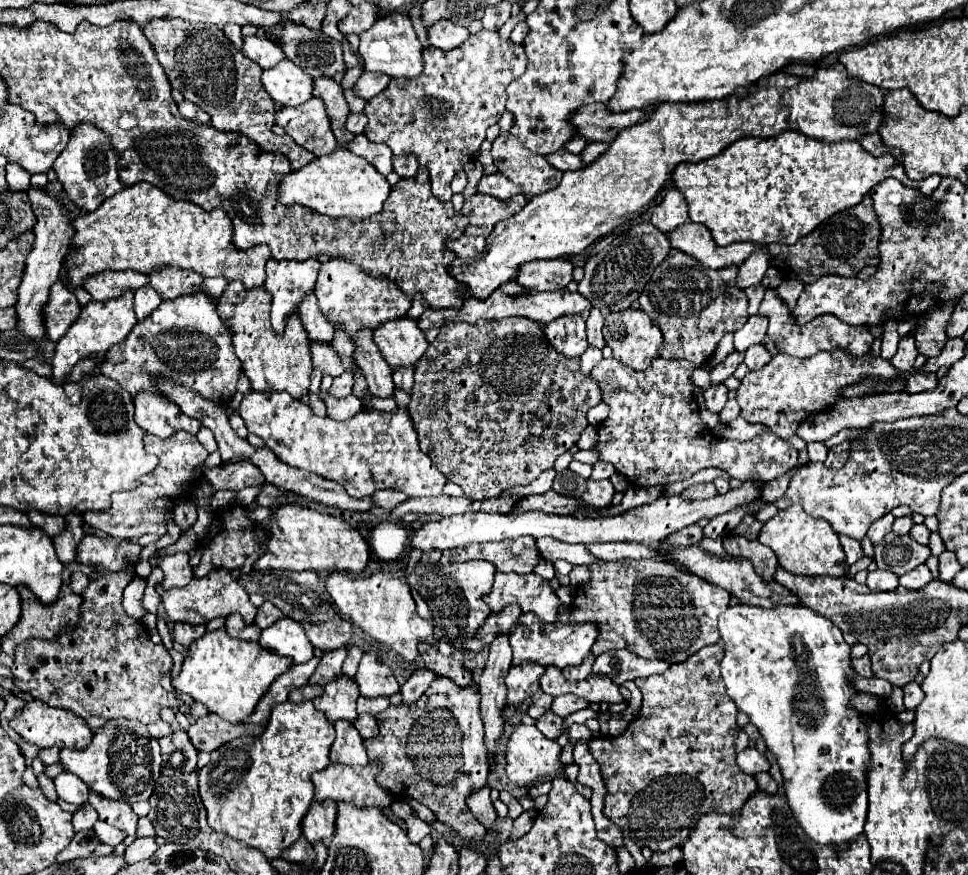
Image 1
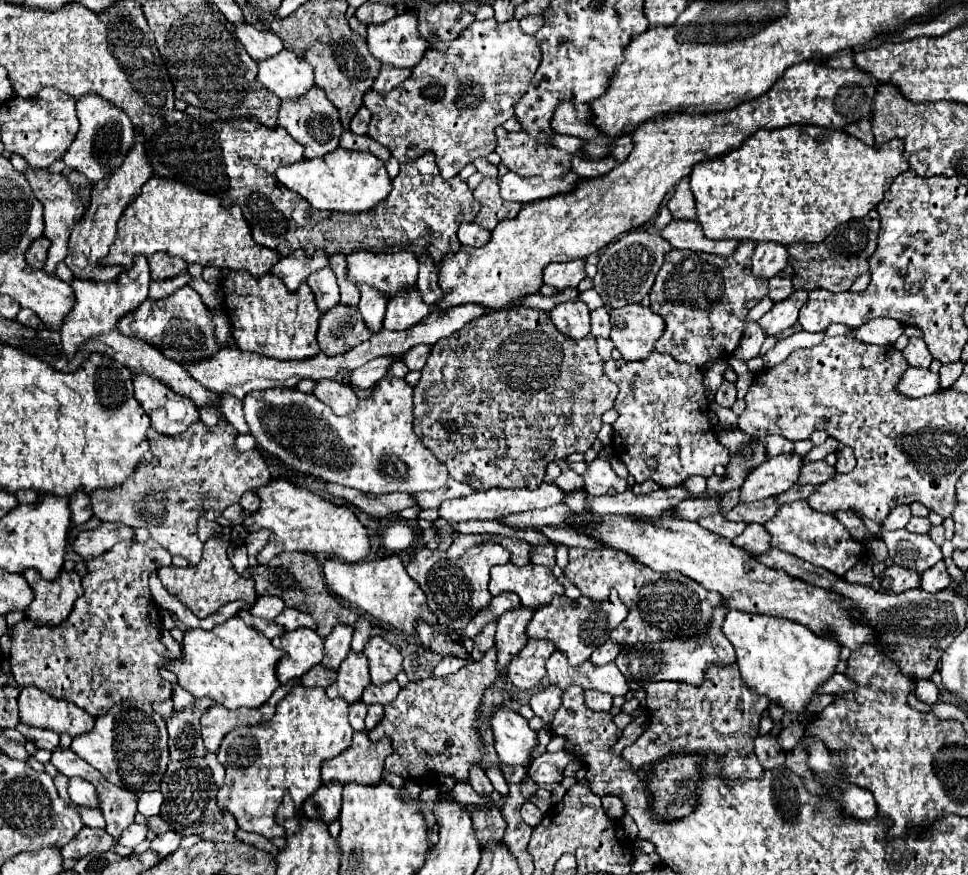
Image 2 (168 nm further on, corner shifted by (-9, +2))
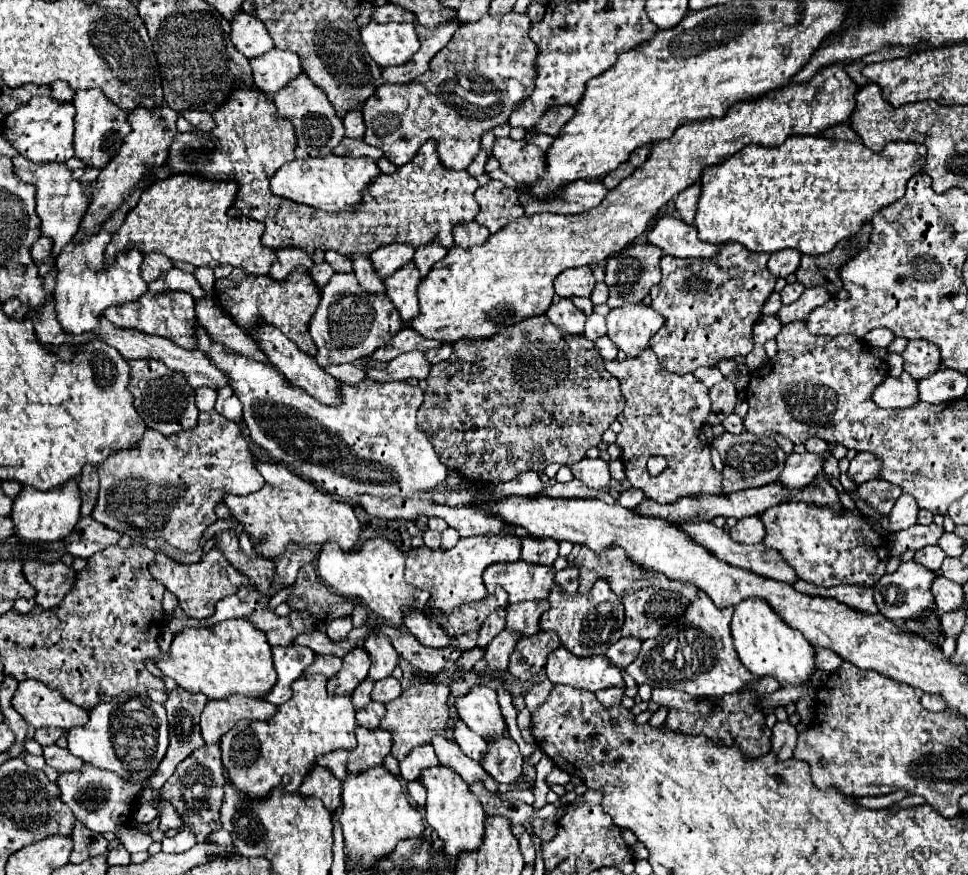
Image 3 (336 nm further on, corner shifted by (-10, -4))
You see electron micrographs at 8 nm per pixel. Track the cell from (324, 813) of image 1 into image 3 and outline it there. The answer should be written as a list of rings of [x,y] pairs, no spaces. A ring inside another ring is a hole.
[[[316,766],[300,786],[300,794],[304,798],[308,796],[320,798],[328,812],[334,812],[340,806],[340,790],[342,790],[342,782],[334,778],[330,770],[322,770],[320,766]]]

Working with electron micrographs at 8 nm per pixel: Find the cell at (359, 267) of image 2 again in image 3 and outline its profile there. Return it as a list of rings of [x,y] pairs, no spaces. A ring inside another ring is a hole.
[[[390,244],[384,246],[384,250],[376,250],[374,254],[370,254],[372,266],[382,280],[392,276],[402,266],[410,264],[412,258],[414,258],[414,248],[406,244]]]

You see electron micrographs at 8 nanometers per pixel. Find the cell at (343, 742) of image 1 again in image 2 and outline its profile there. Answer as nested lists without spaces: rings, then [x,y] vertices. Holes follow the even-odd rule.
[[[363,700],[349,706],[349,722],[355,730],[365,730],[365,724],[363,724],[365,714],[367,714],[367,706],[365,706]]]

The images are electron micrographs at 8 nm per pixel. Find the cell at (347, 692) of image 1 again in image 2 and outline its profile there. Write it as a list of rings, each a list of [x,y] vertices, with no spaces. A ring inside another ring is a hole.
[[[349,652],[349,656],[343,660],[343,664],[337,670],[335,678],[338,693],[349,704],[357,702],[369,684],[369,668],[367,668],[367,656],[363,652]]]

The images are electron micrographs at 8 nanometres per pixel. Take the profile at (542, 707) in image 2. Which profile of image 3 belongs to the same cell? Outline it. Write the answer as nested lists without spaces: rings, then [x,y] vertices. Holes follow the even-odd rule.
[[[542,680],[540,684],[534,684],[530,690],[528,690],[528,694],[526,694],[526,708],[530,710],[530,712],[536,712],[544,702],[546,702],[546,698],[550,696],[550,690],[552,690],[552,684],[548,682],[548,680]]]

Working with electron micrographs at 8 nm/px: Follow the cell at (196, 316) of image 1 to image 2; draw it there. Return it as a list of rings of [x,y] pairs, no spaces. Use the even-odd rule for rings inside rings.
[[[179,288],[177,292],[169,294],[161,300],[145,300],[137,312],[129,312],[121,324],[117,324],[119,332],[131,338],[145,340],[153,344],[165,358],[171,358],[181,364],[189,364],[195,360],[203,360],[219,352],[219,344],[213,334],[213,320],[209,308],[203,304],[201,296],[191,288]]]

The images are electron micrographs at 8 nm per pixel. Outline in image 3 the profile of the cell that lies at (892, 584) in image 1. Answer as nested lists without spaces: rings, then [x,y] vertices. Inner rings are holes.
[[[912,560],[906,564],[900,564],[896,572],[884,574],[874,586],[874,598],[876,598],[876,604],[880,608],[880,614],[886,616],[888,620],[920,618],[934,604],[934,598],[930,592],[930,582],[934,582],[934,578],[936,578],[936,574],[932,570],[926,570],[924,566],[918,566]]]

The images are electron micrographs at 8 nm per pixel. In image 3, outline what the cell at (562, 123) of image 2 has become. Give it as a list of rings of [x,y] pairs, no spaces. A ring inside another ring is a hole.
[[[554,106],[554,110],[548,110],[548,112],[542,116],[542,120],[538,122],[536,130],[544,132],[544,134],[548,134],[548,136],[552,136],[552,138],[556,138],[556,136],[560,134],[562,126],[574,116],[574,112],[576,112],[576,110],[574,110],[572,106]]]

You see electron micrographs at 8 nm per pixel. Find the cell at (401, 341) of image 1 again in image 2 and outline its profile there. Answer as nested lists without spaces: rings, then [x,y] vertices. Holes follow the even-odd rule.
[[[409,288],[409,292],[397,292],[393,300],[387,304],[387,314],[383,320],[383,328],[391,330],[405,330],[413,324],[419,324],[431,308],[421,300],[421,294],[415,288]]]

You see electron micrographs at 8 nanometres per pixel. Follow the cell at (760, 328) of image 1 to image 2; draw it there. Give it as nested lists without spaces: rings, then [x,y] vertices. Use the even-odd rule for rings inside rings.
[[[795,290],[789,298],[775,302],[775,306],[759,320],[761,328],[767,332],[767,336],[779,336],[783,330],[793,326],[797,322],[799,308],[807,302],[805,290]]]

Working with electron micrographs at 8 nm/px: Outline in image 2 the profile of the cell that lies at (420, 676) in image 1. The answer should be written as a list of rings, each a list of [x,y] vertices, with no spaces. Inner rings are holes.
[[[445,656],[433,670],[433,676],[435,678],[443,678],[443,676],[449,676],[453,672],[457,672],[459,668],[463,668],[465,664],[471,664],[471,658],[463,660],[463,658],[457,658],[457,656]]]

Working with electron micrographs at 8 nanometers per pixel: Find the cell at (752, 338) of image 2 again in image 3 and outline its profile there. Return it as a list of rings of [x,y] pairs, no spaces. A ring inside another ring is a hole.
[[[760,316],[758,322],[752,326],[752,340],[756,344],[764,346],[768,340],[776,338],[780,330],[782,330],[782,326],[776,316]]]

